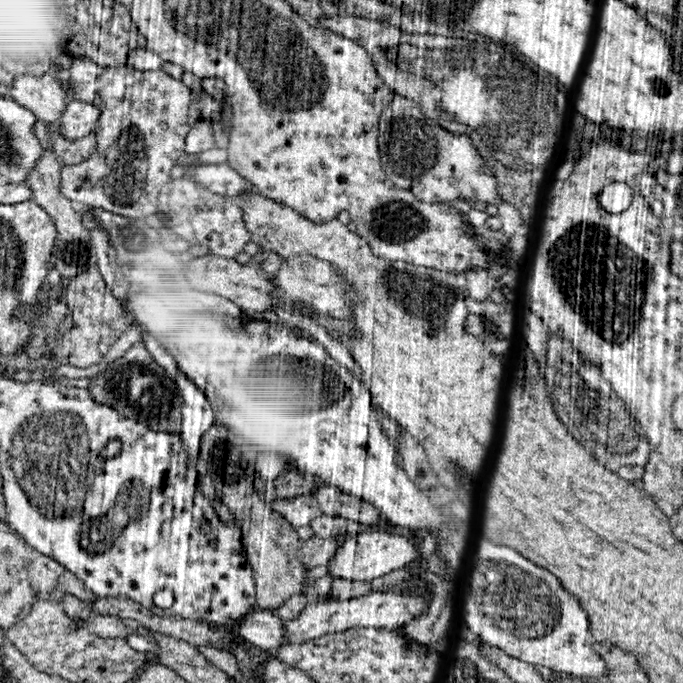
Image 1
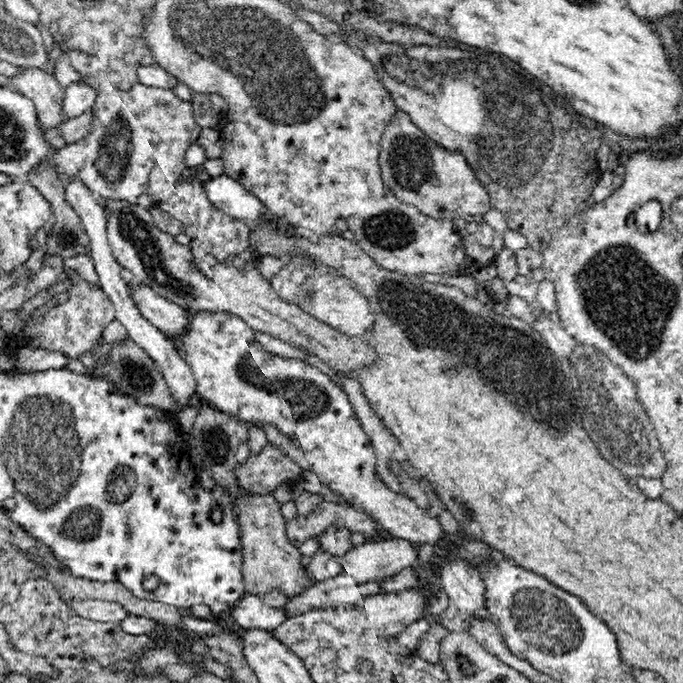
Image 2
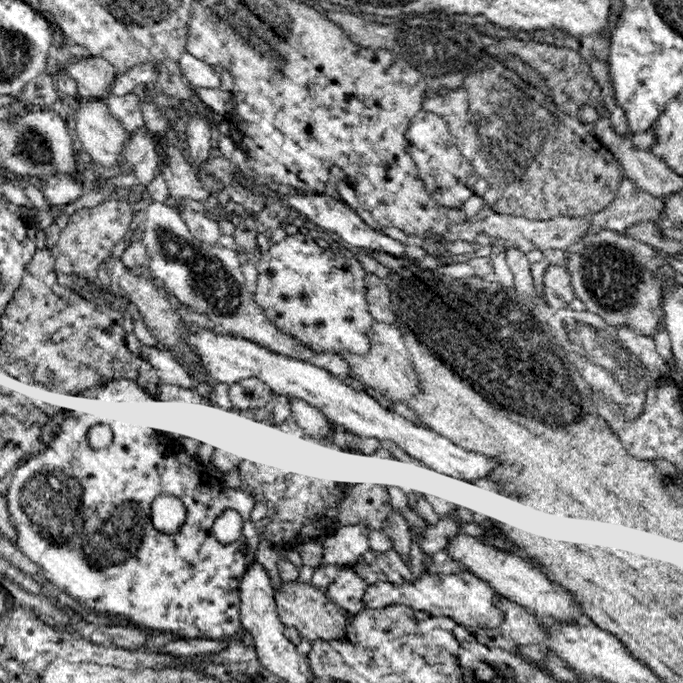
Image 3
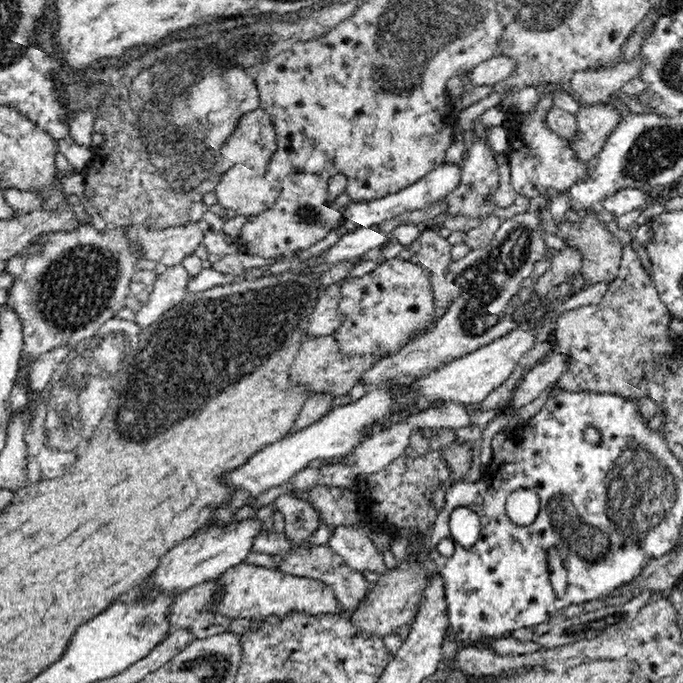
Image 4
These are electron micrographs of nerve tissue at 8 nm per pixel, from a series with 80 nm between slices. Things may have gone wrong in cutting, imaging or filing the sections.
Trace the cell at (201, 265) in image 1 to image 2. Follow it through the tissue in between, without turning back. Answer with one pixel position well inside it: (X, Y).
(245, 293)

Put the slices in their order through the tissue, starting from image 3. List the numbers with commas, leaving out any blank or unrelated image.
3, 4, 2, 1

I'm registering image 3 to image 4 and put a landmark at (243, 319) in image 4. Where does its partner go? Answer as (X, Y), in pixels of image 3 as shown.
(450, 308)

